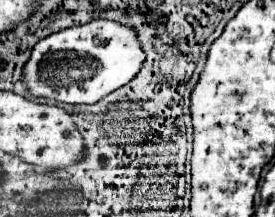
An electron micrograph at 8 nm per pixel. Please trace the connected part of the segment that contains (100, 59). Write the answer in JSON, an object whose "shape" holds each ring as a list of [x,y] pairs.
{"shape":[[[95,19],[87,25],[77,25],[41,39],[23,65],[23,83],[33,97],[61,103],[97,103],[101,97],[129,83],[145,55],[135,37],[135,31],[115,21]]]}

